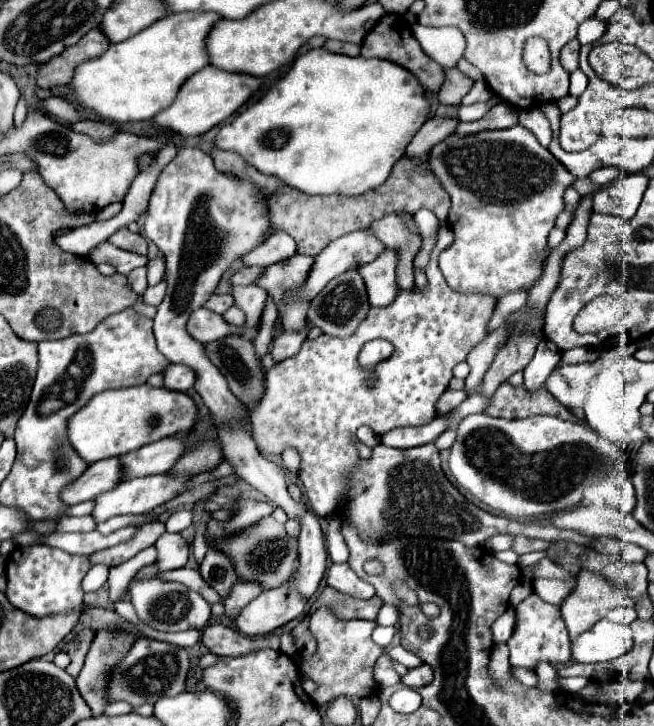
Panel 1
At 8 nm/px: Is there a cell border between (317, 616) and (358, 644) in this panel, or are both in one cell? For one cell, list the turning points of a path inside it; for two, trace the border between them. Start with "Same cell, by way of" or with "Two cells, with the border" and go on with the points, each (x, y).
Same cell, by way of (347, 637)

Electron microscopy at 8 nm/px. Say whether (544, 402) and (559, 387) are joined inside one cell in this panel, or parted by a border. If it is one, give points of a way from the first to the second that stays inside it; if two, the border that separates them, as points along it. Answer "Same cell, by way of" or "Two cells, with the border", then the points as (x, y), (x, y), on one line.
Two cells, with the border (546, 387), (563, 406), (575, 412)

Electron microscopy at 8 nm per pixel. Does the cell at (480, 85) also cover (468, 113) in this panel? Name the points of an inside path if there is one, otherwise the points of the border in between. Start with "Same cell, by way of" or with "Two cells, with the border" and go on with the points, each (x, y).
Two cells, with the border (462, 104), (473, 105), (476, 103), (486, 103), (488, 101), (491, 102)

